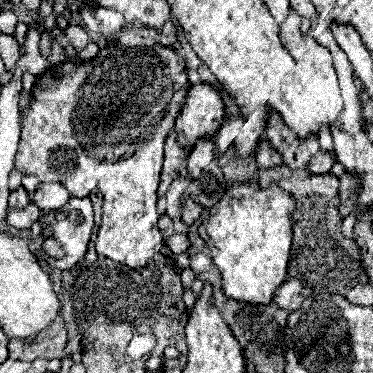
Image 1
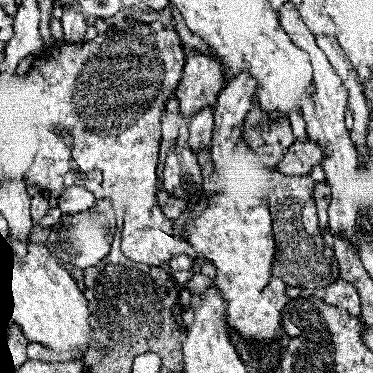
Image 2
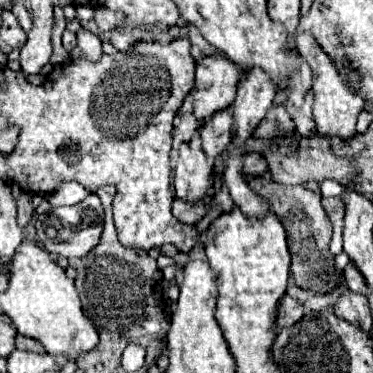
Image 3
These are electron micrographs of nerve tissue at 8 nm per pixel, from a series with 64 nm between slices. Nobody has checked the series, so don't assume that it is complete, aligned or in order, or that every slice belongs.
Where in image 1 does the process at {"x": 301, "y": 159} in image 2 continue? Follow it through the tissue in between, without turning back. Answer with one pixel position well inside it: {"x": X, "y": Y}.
{"x": 321, "y": 165}

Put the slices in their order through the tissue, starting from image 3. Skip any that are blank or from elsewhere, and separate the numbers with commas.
3, 2, 1

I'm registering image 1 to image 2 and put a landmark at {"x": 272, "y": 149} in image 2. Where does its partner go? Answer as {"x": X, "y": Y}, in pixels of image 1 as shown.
{"x": 293, "y": 149}

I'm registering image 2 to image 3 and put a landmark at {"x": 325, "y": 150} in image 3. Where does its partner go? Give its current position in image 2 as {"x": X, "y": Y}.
{"x": 313, "y": 139}

